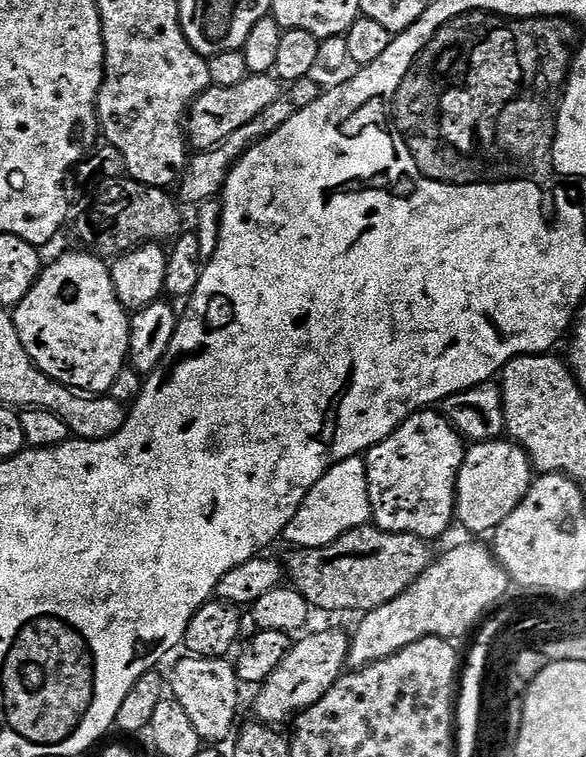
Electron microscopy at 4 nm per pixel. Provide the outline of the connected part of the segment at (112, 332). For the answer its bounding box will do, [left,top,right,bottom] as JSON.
[12,251,132,394]

